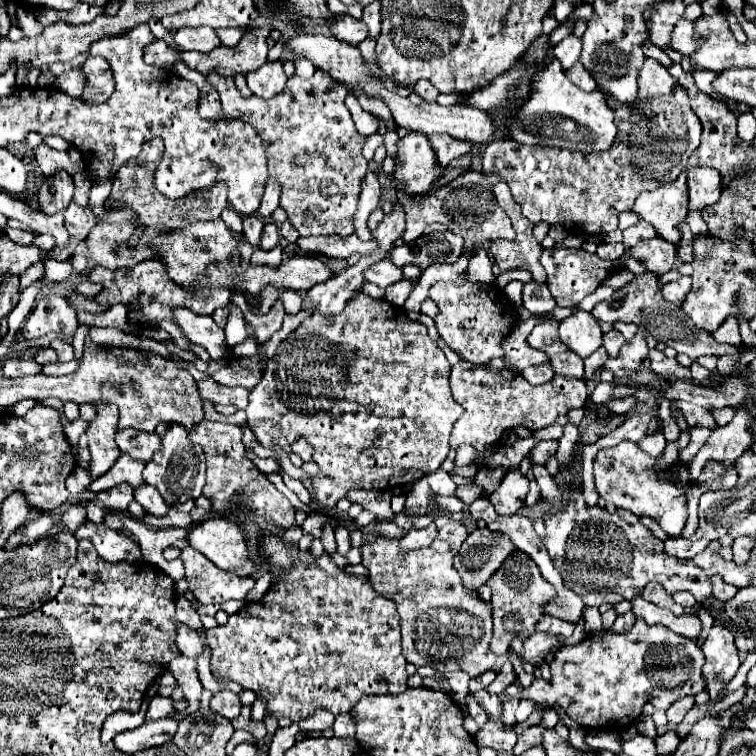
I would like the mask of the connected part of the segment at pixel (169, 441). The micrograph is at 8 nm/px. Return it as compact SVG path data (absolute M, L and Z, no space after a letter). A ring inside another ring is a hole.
M171 424L163 438L163 454L155 454L155 458L145 466L143 480L159 490L167 506L197 500L203 496L205 486L205 454L197 444L189 440L189 434L179 424Z

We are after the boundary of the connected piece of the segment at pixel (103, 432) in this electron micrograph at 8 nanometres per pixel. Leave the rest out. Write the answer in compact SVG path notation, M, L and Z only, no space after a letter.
M99 402L93 404L97 416L89 422L87 438L89 438L89 450L91 450L91 476L99 478L105 474L115 460L121 456L121 450L115 444L115 432L117 432L117 420L119 412L115 404Z

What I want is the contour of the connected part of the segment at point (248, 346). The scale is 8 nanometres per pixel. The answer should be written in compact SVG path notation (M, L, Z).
M247 338L243 344L235 346L233 352L239 356L239 358L253 358L257 354L257 342L253 338Z

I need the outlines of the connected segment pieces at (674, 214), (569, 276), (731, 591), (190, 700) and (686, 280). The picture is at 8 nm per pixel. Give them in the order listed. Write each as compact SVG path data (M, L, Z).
M687 170L679 174L675 182L663 184L651 192L643 192L637 198L633 212L653 224L653 228L663 240L677 244L681 240L679 224L687 218L689 212Z
M553 248L541 252L541 264L547 272L547 286L561 308L571 308L579 304L587 294L595 292L595 288L611 274L611 262L603 262L597 254L589 254L581 248Z
M713 576L713 598L717 598L717 600L723 600L723 602L725 602L727 598L733 598L733 596L735 596L735 592L737 592L737 588L735 588L735 586L725 584L721 576Z
M179 656L169 664L169 672L175 676L177 684L181 690L185 690L185 702L187 708L185 710L175 710L171 714L171 718L181 720L185 716L191 716L191 712L199 710L199 702L201 702L201 692L203 692L203 684L197 676L195 670L195 660L187 658L187 656Z
M681 276L677 282L669 282L663 286L663 298L667 302L673 304L681 304L685 300L685 296L691 292L691 278L689 276Z

